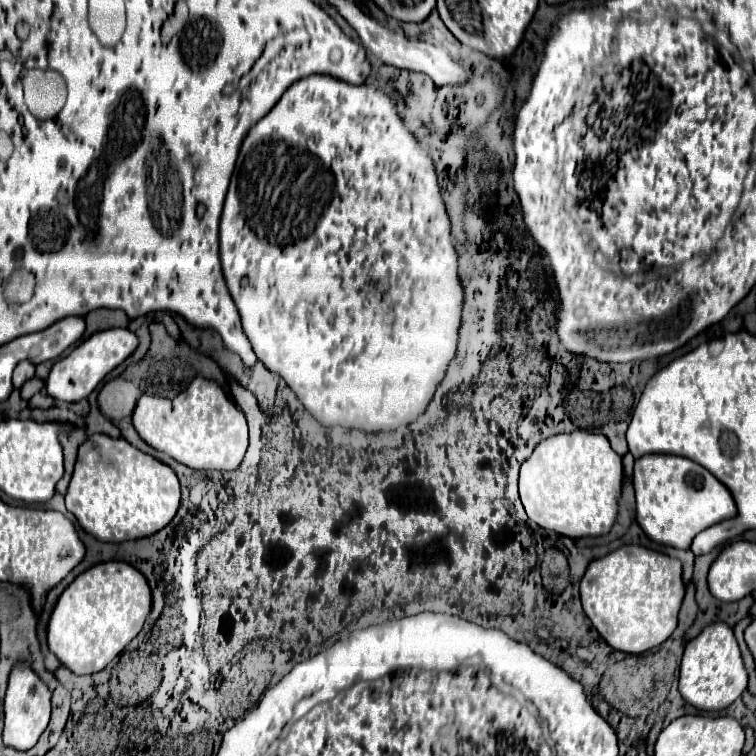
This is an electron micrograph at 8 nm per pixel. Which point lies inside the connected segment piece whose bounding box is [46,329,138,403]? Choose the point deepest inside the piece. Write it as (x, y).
(74, 377)

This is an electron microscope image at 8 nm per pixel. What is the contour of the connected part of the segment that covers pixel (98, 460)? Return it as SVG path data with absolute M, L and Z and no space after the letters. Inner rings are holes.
M92 435L80 445L66 493L66 509L76 515L86 533L108 543L150 537L174 519L178 505L180 483L166 463L142 453L126 439L110 439L108 435ZM102 455L110 455L114 465L104 463Z

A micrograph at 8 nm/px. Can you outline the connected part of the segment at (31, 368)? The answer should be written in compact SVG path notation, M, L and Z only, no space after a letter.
M25 360L20 362L13 371L12 383L14 388L20 389L24 381L32 379L35 376L35 365Z

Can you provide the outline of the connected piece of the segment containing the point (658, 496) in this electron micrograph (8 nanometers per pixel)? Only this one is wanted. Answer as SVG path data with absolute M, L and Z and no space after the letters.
M646 455L634 463L636 521L656 543L690 549L692 539L710 525L736 515L730 491L702 465L676 455Z

